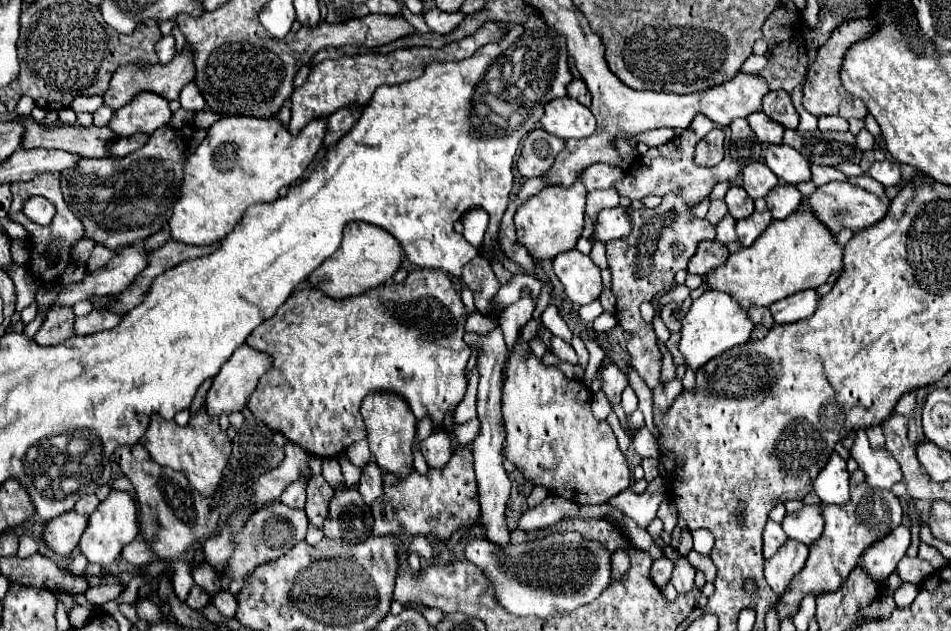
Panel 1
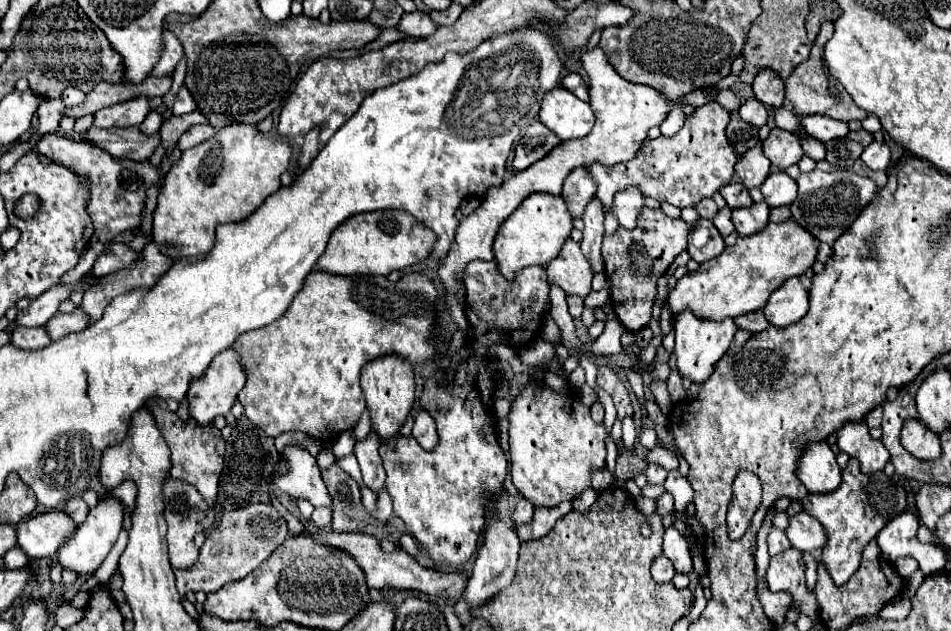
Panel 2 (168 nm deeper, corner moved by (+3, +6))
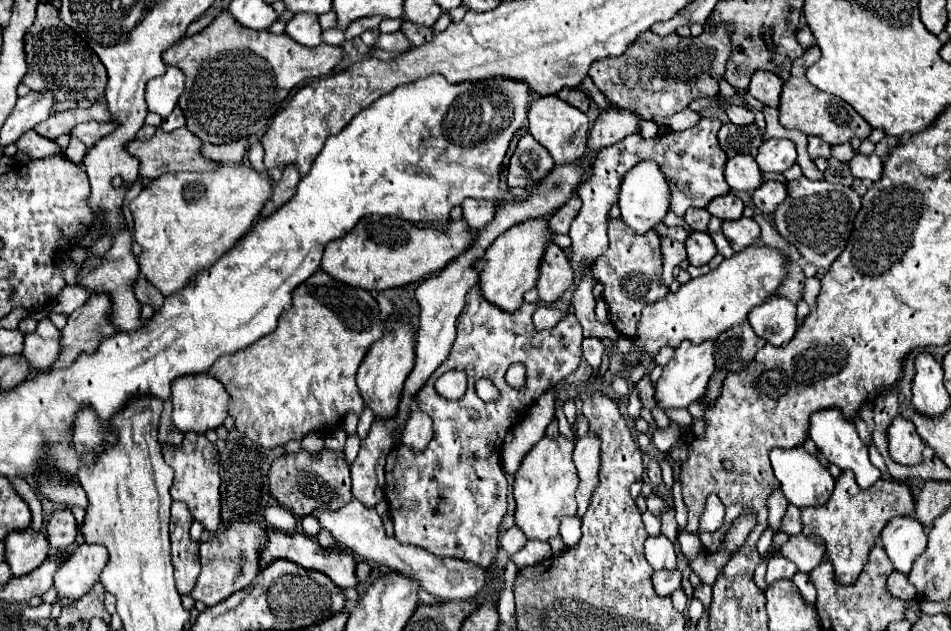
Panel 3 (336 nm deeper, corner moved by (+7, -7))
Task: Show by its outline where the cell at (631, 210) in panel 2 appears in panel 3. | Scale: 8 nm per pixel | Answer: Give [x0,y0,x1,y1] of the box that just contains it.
[619,160,669,234]

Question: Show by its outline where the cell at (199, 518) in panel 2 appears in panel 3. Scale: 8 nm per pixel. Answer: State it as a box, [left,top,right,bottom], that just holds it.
[171,500,199,594]

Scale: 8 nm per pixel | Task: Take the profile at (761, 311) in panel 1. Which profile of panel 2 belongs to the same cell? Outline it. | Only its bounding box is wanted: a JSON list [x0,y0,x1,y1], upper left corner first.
[735,311,769,333]

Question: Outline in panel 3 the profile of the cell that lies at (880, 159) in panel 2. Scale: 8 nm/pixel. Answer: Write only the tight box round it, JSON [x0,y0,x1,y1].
[849,154,883,182]

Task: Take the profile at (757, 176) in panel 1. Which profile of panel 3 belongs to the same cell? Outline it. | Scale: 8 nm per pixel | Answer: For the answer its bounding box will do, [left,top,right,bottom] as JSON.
[725,154,763,192]

